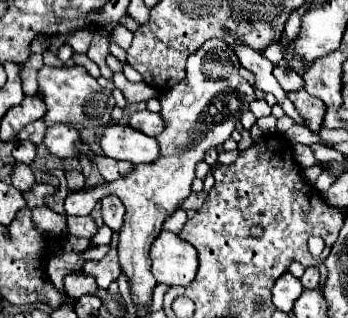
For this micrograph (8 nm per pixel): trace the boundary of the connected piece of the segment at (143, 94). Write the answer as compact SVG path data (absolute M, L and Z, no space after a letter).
M122 72L114 73L112 80L115 87L123 93L125 99L130 104L138 104L139 102L146 102L150 98L156 98L156 90L152 86L148 86L144 81L130 82Z

